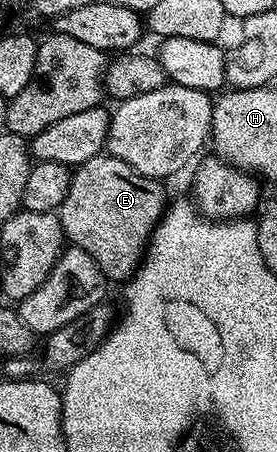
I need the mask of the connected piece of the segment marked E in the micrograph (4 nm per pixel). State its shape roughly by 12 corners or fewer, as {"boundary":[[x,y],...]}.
{"boundary":[[108,152],[72,171],[59,217],[106,279],[136,274],[167,209]]}

